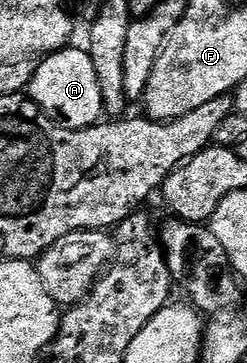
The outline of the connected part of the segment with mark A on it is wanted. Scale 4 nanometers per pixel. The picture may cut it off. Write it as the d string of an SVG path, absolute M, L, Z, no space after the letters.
M69 45L63 51L53 51L51 55L43 56L35 64L32 81L26 91L46 117L50 117L59 127L71 131L95 127L105 114L94 63L88 51L79 51L76 45Z

